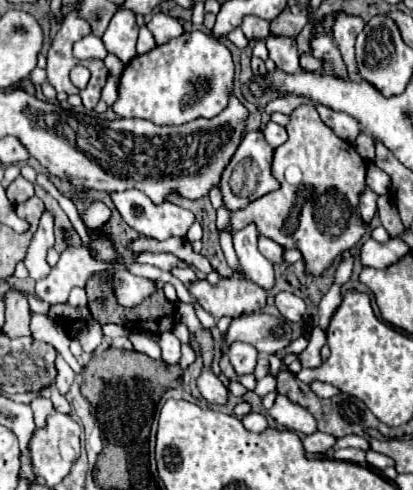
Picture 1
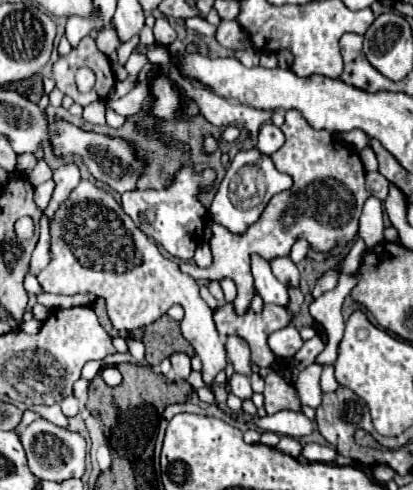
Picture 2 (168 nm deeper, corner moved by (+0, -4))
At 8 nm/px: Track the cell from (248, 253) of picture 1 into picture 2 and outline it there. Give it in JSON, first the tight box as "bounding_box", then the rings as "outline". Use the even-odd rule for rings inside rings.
{"bounding_box":[251,256,289,306],"outline":[[[261,256],[251,258],[251,268],[253,268],[253,278],[255,278],[255,288],[259,296],[265,302],[277,304],[277,306],[289,306],[289,292],[287,286],[281,284],[273,272],[269,262],[265,262]]]}

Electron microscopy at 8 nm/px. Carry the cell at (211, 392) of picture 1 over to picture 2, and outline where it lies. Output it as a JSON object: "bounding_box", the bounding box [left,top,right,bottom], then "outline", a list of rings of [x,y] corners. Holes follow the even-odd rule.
{"bounding_box":[37,180,227,382],"outline":[[[81,180],[79,186],[71,190],[71,196],[59,206],[59,212],[55,212],[49,234],[51,234],[51,246],[49,246],[51,262],[37,276],[45,292],[51,292],[51,294],[93,292],[101,296],[105,300],[107,314],[115,330],[135,330],[135,328],[153,324],[157,318],[166,314],[173,304],[179,304],[185,310],[183,336],[189,340],[189,344],[195,348],[197,356],[203,362],[203,380],[213,382],[215,374],[225,370],[227,366],[225,346],[215,328],[213,312],[199,296],[197,282],[185,272],[181,272],[175,260],[169,260],[159,252],[157,242],[145,236],[133,224],[133,220],[123,212],[121,204],[117,204],[109,192],[105,192],[103,188],[99,188],[89,180]]]}

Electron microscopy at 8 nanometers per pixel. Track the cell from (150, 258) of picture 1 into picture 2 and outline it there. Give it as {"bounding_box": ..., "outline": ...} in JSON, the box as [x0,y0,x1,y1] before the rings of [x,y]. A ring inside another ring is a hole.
{"bounding_box":[179,110,369,314],"outline":[[[297,110],[287,112],[281,132],[285,134],[285,144],[271,156],[271,160],[277,170],[293,178],[293,186],[275,194],[261,218],[245,234],[231,234],[227,228],[211,220],[213,240],[209,244],[213,252],[213,264],[209,268],[199,268],[193,261],[179,262],[181,270],[195,280],[233,280],[237,284],[235,314],[247,312],[251,308],[251,298],[257,294],[253,282],[247,282],[247,256],[259,254],[267,262],[271,258],[289,256],[297,238],[307,238],[309,244],[319,252],[327,252],[335,244],[347,244],[359,230],[357,226],[361,208],[369,198],[369,192],[365,190],[365,168],[355,150],[335,142],[331,132],[315,132]],[[299,200],[305,200],[305,206],[299,208]]]}

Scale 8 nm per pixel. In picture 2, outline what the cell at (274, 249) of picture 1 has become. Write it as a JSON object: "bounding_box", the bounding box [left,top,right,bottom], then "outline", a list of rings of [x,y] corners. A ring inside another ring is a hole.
{"bounding_box":[271,258,299,288],"outline":[[[275,258],[275,260],[271,260],[271,268],[279,282],[299,288],[299,270],[291,258]]]}

